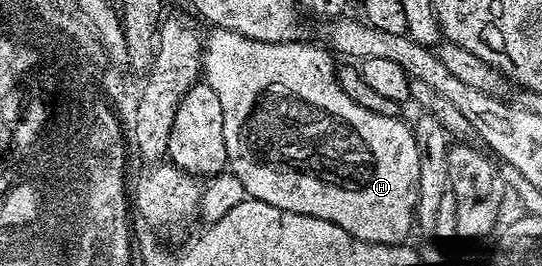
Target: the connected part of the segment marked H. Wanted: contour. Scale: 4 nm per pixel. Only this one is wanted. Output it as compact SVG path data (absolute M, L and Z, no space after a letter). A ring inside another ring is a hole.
M212 27L210 31L211 33L205 36L205 43L201 48L201 76L221 102L221 118L225 130L225 154L227 155L226 167L244 186L246 195L252 200L260 200L286 212L333 222L341 226L341 230L345 230L355 240L364 240L370 244L403 244L411 228L413 232L413 225L416 223L415 197L419 183L419 151L414 131L408 125L406 128L399 116L373 114L373 110L365 110L357 106L357 102L353 102L353 98L349 98L349 94L341 90L337 72L323 72L323 64L311 64L315 56L303 56L303 42L284 42L270 45L270 47L261 47L258 40L245 38L233 30ZM262 64L267 67L267 72L259 76L259 67ZM315 92L319 92L319 96L327 96L327 100L339 100L339 104L327 104L327 100L323 100L323 104L315 104L315 100L311 100Z

